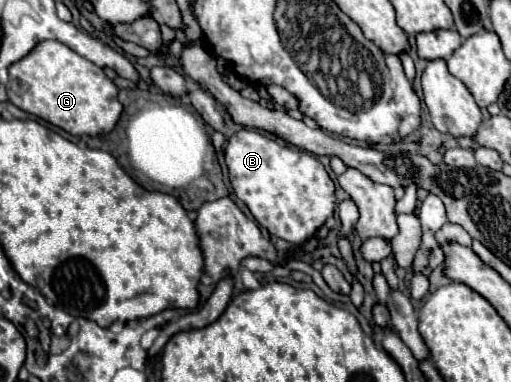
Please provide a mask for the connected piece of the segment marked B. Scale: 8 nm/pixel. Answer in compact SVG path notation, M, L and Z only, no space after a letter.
M257 130L235 132L225 148L229 180L239 200L247 204L253 218L277 238L303 246L325 224L337 206L335 182L325 166L309 152L281 144Z

